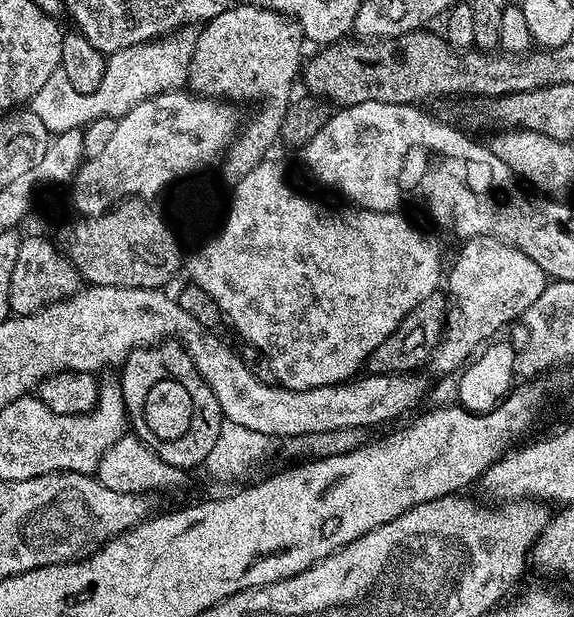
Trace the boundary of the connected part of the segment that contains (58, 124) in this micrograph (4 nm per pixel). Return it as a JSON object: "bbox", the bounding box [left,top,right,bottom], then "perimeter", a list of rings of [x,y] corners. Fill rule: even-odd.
{"bbox":[29,43,187,134],"perimeter":[[[146,43],[110,53],[107,56],[105,78],[101,78],[101,86],[97,86],[97,90],[88,96],[81,96],[66,86],[55,88],[54,83],[41,86],[39,93],[29,102],[30,111],[35,112],[37,117],[41,118],[51,134],[58,134],[74,128],[82,129],[102,116],[116,118],[124,116],[134,104],[140,104],[143,100],[158,96],[160,92],[182,89],[187,83],[184,57],[175,56],[172,58],[171,64],[175,68],[170,68],[167,64],[155,68],[154,62],[147,57],[151,48],[152,45]]]}

